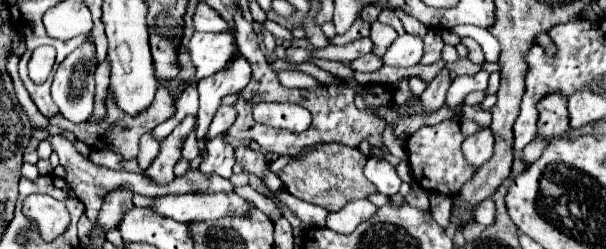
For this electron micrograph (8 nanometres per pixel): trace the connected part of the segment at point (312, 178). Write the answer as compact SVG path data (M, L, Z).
M321 144L317 146L315 152L307 154L305 158L291 160L283 168L283 172L279 172L279 178L283 180L285 190L291 192L293 196L317 204L329 212L337 212L345 204L357 198L367 198L369 194L377 192L377 188L363 174L365 162L367 158L357 148L349 148L341 144Z

